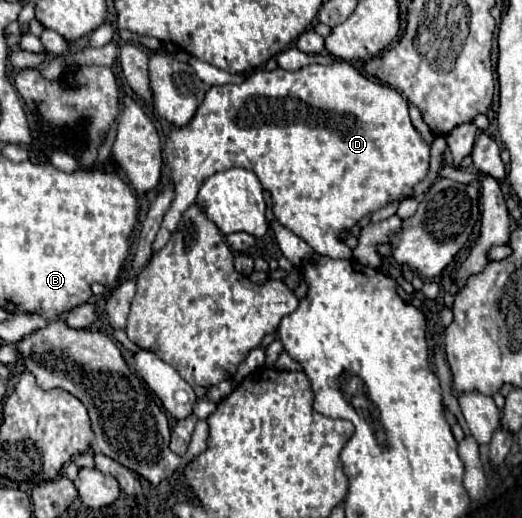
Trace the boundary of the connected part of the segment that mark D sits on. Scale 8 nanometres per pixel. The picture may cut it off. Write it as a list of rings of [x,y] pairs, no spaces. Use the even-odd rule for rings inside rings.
[[[335,61],[333,65],[309,65],[309,67],[303,67],[299,71],[283,71],[283,69],[275,69],[275,71],[256,70],[253,75],[249,75],[241,85],[221,85],[221,87],[211,87],[201,103],[201,107],[197,109],[195,117],[191,119],[191,123],[187,127],[179,127],[179,129],[173,129],[169,135],[167,135],[167,141],[165,141],[165,151],[167,151],[167,163],[169,167],[173,169],[171,171],[171,181],[175,183],[175,191],[177,191],[177,197],[171,205],[171,209],[167,211],[163,223],[161,223],[161,229],[153,241],[153,253],[161,251],[165,247],[165,243],[169,241],[171,233],[175,231],[179,219],[181,219],[181,213],[191,205],[195,203],[197,199],[197,191],[199,187],[203,185],[205,179],[209,179],[213,173],[217,171],[225,171],[225,169],[231,169],[231,167],[243,167],[243,169],[249,169],[253,171],[261,185],[271,191],[271,199],[273,199],[273,211],[275,211],[275,217],[289,229],[293,231],[297,237],[301,237],[305,243],[309,243],[317,253],[321,255],[327,255],[331,257],[331,235],[339,235],[339,231],[345,231],[345,229],[351,229],[359,219],[363,219],[365,215],[369,213],[375,213],[377,209],[385,207],[389,201],[397,199],[397,197],[403,197],[403,195],[409,195],[413,185],[417,185],[419,181],[425,179],[427,171],[429,171],[429,145],[421,139],[421,135],[415,131],[415,127],[411,125],[411,119],[409,119],[409,113],[407,113],[407,101],[403,101],[401,93],[397,93],[395,89],[387,87],[387,85],[381,85],[379,81],[371,81],[367,77],[363,77],[353,65],[345,63],[345,61]],[[285,109],[295,109],[295,117],[293,115],[287,115]]]

